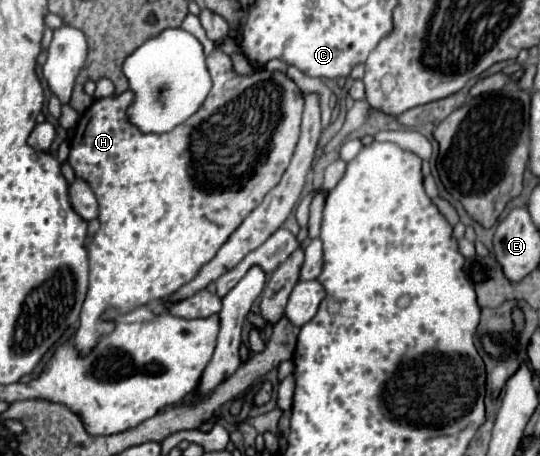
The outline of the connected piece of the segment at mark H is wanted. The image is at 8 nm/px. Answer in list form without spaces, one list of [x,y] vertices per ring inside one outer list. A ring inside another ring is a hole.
[[[217,40],[215,44],[217,44],[217,48],[207,56],[207,70],[213,78],[213,88],[211,88],[209,96],[205,98],[205,102],[201,104],[201,108],[189,120],[179,124],[175,130],[165,132],[165,134],[143,134],[143,132],[139,132],[139,128],[135,128],[127,120],[127,108],[131,106],[131,100],[135,98],[135,96],[131,96],[131,90],[125,90],[123,94],[117,94],[117,96],[95,100],[85,110],[85,114],[81,116],[81,120],[75,128],[75,136],[71,140],[69,164],[75,170],[75,176],[83,178],[93,188],[97,202],[99,202],[99,222],[101,222],[97,234],[93,236],[93,242],[89,242],[89,246],[87,246],[87,250],[89,250],[89,292],[87,292],[87,298],[85,298],[85,304],[83,304],[83,310],[81,310],[81,324],[79,324],[79,330],[75,334],[75,346],[81,354],[91,352],[91,348],[97,344],[99,336],[109,334],[113,330],[111,322],[101,322],[101,314],[103,314],[105,308],[115,308],[117,312],[129,312],[129,310],[143,306],[151,300],[167,298],[167,296],[171,296],[171,292],[175,292],[175,288],[189,284],[199,274],[199,268],[203,268],[203,264],[207,264],[209,260],[215,258],[215,252],[219,252],[219,248],[229,240],[229,236],[235,232],[235,228],[239,228],[239,224],[247,218],[247,214],[251,210],[255,210],[263,202],[265,194],[279,184],[283,172],[289,166],[289,160],[295,152],[295,144],[299,140],[301,114],[303,114],[303,92],[283,72],[269,72],[269,70],[259,68],[249,76],[239,76],[233,70],[231,58],[219,50],[219,44],[223,44],[223,40]]]

